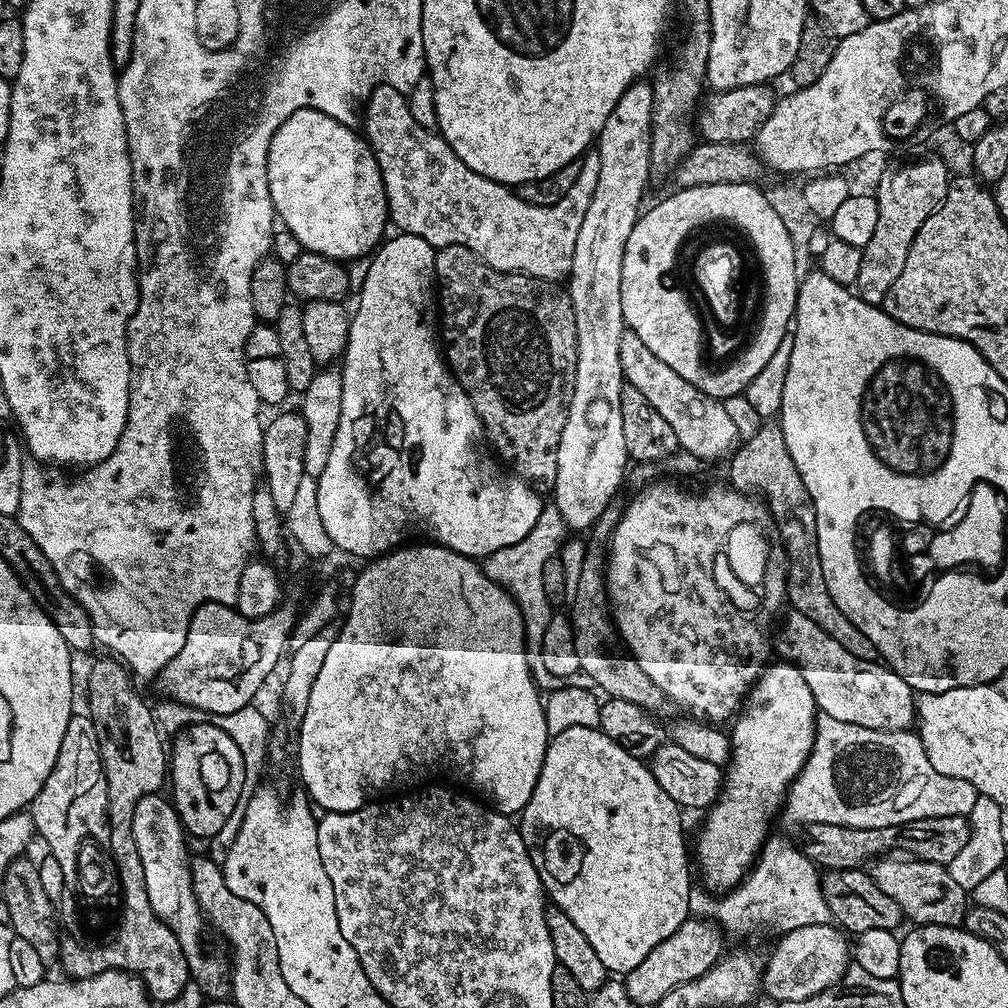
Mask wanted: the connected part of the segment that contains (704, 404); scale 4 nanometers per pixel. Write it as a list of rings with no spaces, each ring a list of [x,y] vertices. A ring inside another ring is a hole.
[[[625,331],[620,340],[620,361],[624,371],[624,379],[633,384],[642,394],[646,394],[646,402],[670,422],[674,429],[674,438],[678,438],[680,448],[683,451],[694,454],[702,462],[708,460],[720,460],[729,455],[737,447],[738,439],[734,423],[726,414],[723,403],[715,400],[713,396],[706,395],[702,390],[695,388],[682,374],[674,374],[670,366],[666,366],[650,349],[646,342],[638,338],[638,334]]]

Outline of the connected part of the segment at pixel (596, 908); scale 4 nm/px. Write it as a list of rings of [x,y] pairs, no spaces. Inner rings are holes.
[[[573,726],[549,739],[534,794],[518,816],[520,837],[526,842],[530,858],[544,884],[547,899],[563,910],[566,918],[570,918],[570,922],[574,922],[574,926],[578,926],[582,934],[586,934],[586,942],[594,946],[594,954],[602,958],[602,966],[606,966],[609,973],[627,974],[634,970],[638,962],[642,962],[642,958],[646,958],[646,954],[650,954],[650,950],[658,946],[658,942],[670,938],[670,934],[674,934],[674,930],[678,930],[678,926],[682,926],[689,919],[688,907],[692,904],[692,876],[688,873],[690,848],[689,845],[688,848],[684,845],[684,820],[680,815],[680,805],[674,802],[674,798],[670,798],[670,794],[666,794],[666,790],[662,790],[662,786],[658,786],[651,767],[641,757],[631,756],[625,748],[618,746],[618,742],[606,738],[606,734],[599,727]]]

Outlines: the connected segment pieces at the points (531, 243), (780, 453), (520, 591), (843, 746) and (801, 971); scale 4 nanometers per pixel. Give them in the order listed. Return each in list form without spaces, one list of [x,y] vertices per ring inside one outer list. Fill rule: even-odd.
[[[377,84],[362,108],[362,132],[372,146],[372,153],[376,156],[384,179],[391,223],[396,223],[401,233],[422,238],[435,249],[451,244],[466,246],[474,250],[474,254],[481,256],[491,268],[497,268],[500,272],[523,272],[524,275],[536,276],[539,280],[563,281],[571,273],[578,230],[582,227],[582,218],[590,207],[597,185],[598,152],[592,150],[583,157],[576,181],[557,204],[544,204],[541,208],[535,208],[522,197],[515,196],[512,193],[515,191],[510,190],[509,185],[499,184],[470,170],[470,166],[466,166],[466,162],[462,162],[462,158],[458,158],[458,154],[450,150],[443,136],[431,127],[423,128],[416,121],[415,114],[407,108],[407,98],[400,91],[394,84]]]
[[[761,423],[760,429],[754,434],[754,438],[743,441],[743,443],[731,453],[730,461],[731,460],[732,465],[728,468],[729,478],[727,477],[731,487],[735,488],[737,492],[759,494],[764,503],[768,505],[772,519],[777,524],[777,532],[780,535],[780,539],[784,542],[786,556],[789,560],[786,600],[793,608],[793,611],[802,614],[804,617],[808,618],[810,622],[814,622],[819,629],[826,631],[826,634],[830,634],[830,636],[834,638],[840,646],[845,647],[846,650],[860,650],[864,647],[872,646],[870,638],[866,638],[866,636],[842,614],[840,609],[836,606],[836,603],[829,596],[825,576],[822,574],[820,568],[820,559],[816,554],[817,515],[814,511],[814,502],[802,482],[802,474],[798,474],[798,468],[794,466],[794,460],[790,458],[790,450],[786,450],[786,438],[782,438],[782,430],[780,429],[779,423]]]
[[[554,506],[541,507],[540,517],[534,526],[534,530],[530,530],[530,534],[526,534],[526,538],[522,538],[522,542],[514,542],[514,546],[506,546],[502,550],[494,550],[494,554],[483,557],[482,567],[484,573],[488,575],[495,584],[499,584],[501,588],[506,589],[512,595],[513,602],[520,607],[520,614],[524,619],[524,643],[528,653],[528,664],[534,670],[543,669],[544,663],[540,657],[540,647],[544,641],[546,634],[546,626],[550,626],[554,615],[554,606],[546,598],[546,590],[542,586],[542,566],[546,566],[546,562],[551,556],[557,555],[560,549],[569,539],[570,529],[568,523],[562,518],[562,514]]]
[[[820,714],[816,718],[812,752],[786,793],[786,805],[789,818],[796,820],[797,825],[822,822],[847,828],[885,828],[922,818],[963,816],[974,810],[977,795],[970,782],[938,774],[938,770],[930,766],[930,758],[926,758],[926,750],[915,731],[882,732],[866,726],[854,726],[850,722],[838,722],[838,718]]]
[[[835,923],[792,928],[779,939],[768,965],[762,968],[762,992],[772,1000],[802,1002],[802,998],[814,998],[835,984],[849,967],[850,940]]]

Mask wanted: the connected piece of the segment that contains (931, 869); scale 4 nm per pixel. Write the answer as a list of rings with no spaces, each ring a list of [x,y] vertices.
[[[885,854],[871,865],[870,875],[878,890],[890,894],[890,898],[898,902],[901,913],[913,920],[913,925],[937,924],[947,928],[963,925],[964,914],[970,907],[970,896],[962,886],[958,886],[958,882],[954,882],[954,878],[950,878],[945,865],[919,860],[916,856]]]

